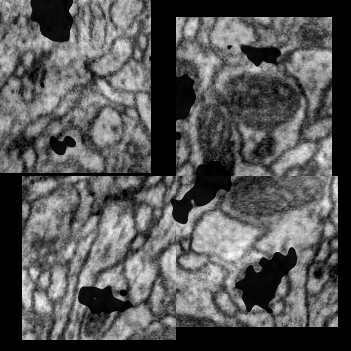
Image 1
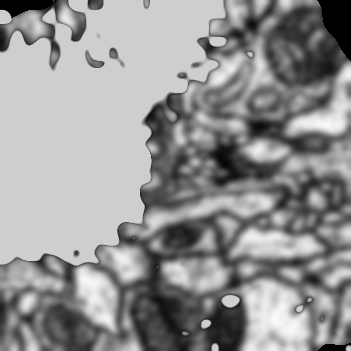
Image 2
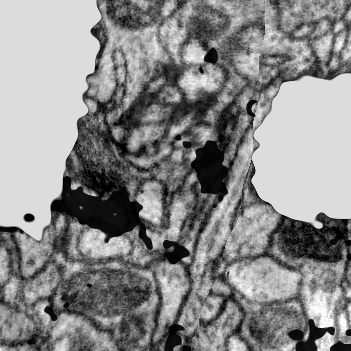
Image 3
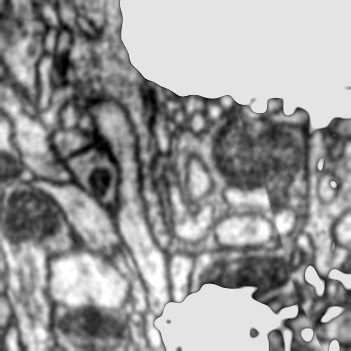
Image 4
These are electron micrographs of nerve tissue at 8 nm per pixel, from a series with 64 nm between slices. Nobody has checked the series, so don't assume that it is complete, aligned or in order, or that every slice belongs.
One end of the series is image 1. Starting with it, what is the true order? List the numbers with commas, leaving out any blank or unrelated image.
1, 2, 3, 4

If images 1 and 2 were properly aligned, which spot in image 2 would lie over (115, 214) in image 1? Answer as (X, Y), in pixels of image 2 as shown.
(280, 189)

